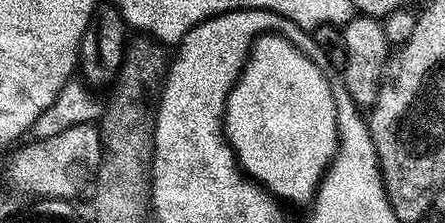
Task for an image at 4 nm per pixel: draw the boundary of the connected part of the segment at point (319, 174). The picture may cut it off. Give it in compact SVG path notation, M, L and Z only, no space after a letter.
M267 32L255 41L252 47L253 57L266 58L266 66L262 62L254 62L255 60L247 61L242 77L231 90L230 99L226 101L224 133L241 169L251 179L257 180L279 199L295 198L302 202L305 198L306 201L313 199L318 183L323 181L333 159L338 147L337 122L334 119L333 96L327 75L323 72L321 74L318 71L319 65L308 61L289 37L282 35L281 38L280 35L278 32Z

